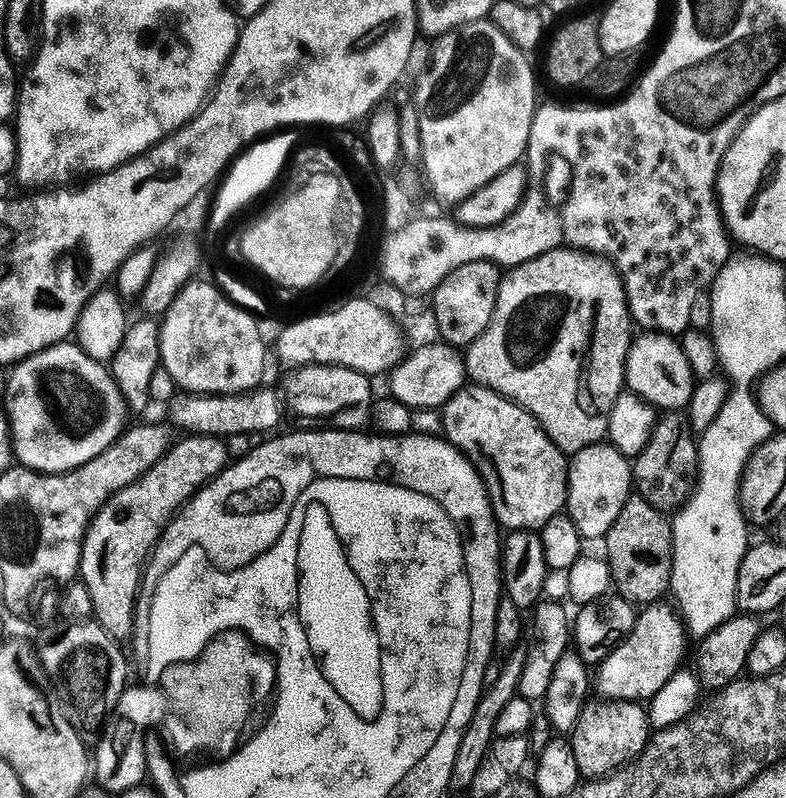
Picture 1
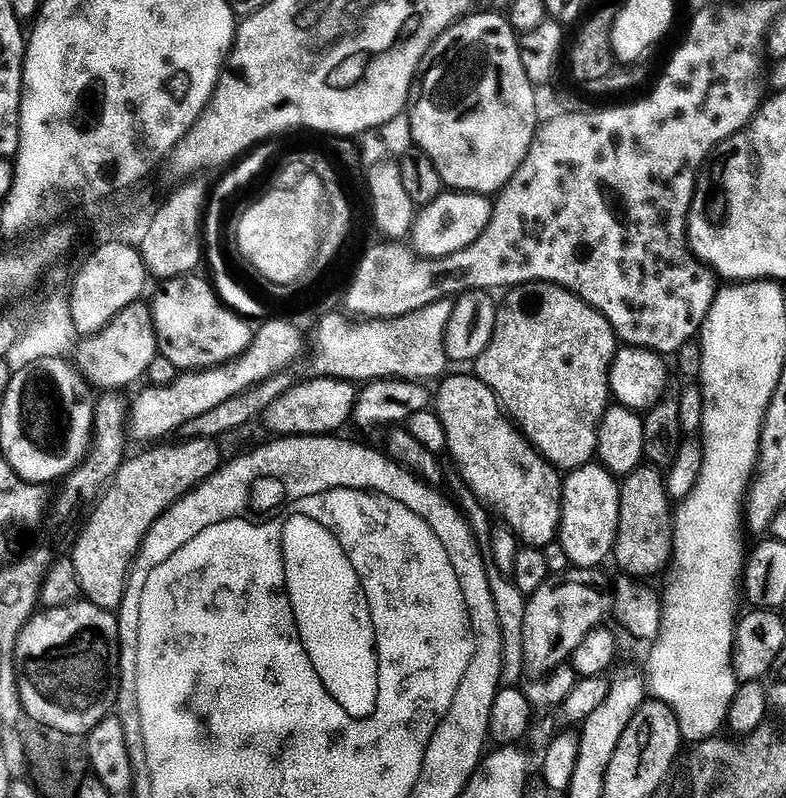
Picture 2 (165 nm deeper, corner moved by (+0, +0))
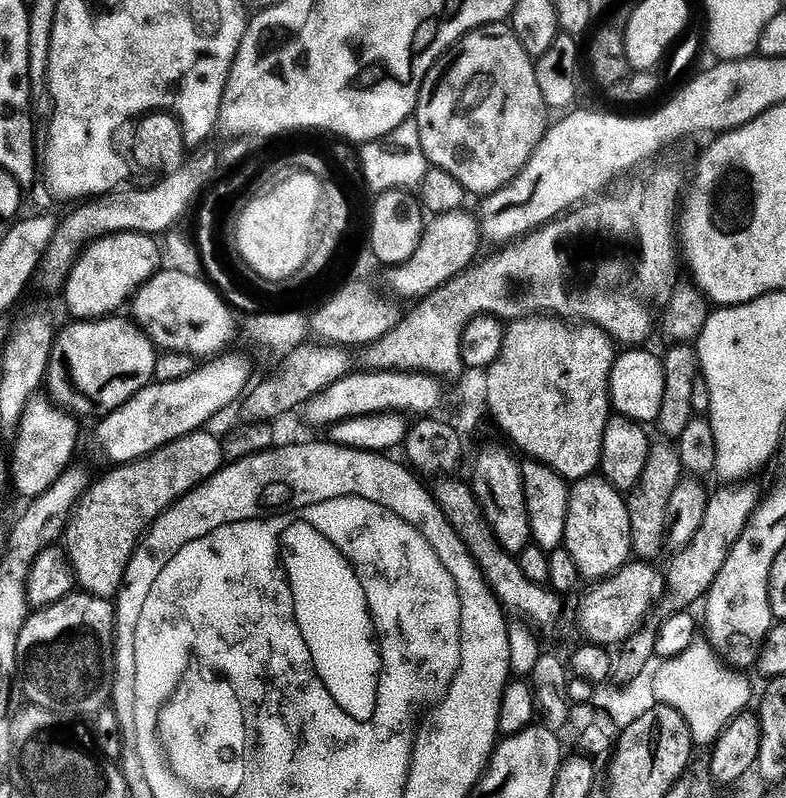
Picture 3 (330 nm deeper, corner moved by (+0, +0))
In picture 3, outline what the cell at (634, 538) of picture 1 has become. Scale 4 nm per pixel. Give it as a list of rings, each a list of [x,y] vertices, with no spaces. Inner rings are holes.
[[[660,438],[657,441],[657,444],[655,441],[648,449],[648,457],[640,480],[626,496],[632,527],[632,551],[640,558],[652,558],[648,556],[658,555],[660,548],[665,547],[665,531],[669,523],[667,507],[674,490],[682,482],[682,469],[677,449],[667,439]]]

